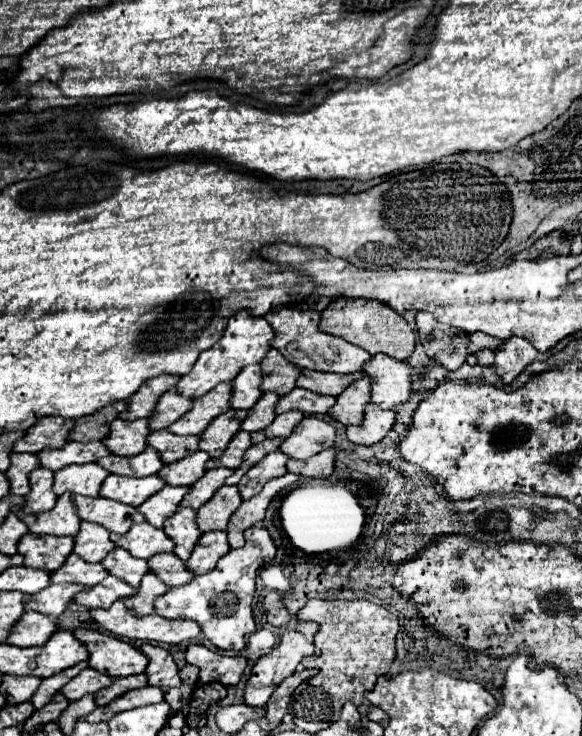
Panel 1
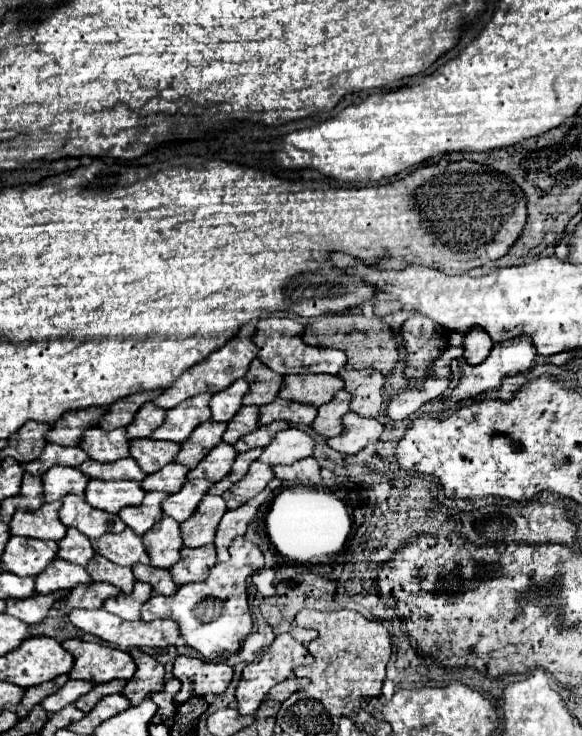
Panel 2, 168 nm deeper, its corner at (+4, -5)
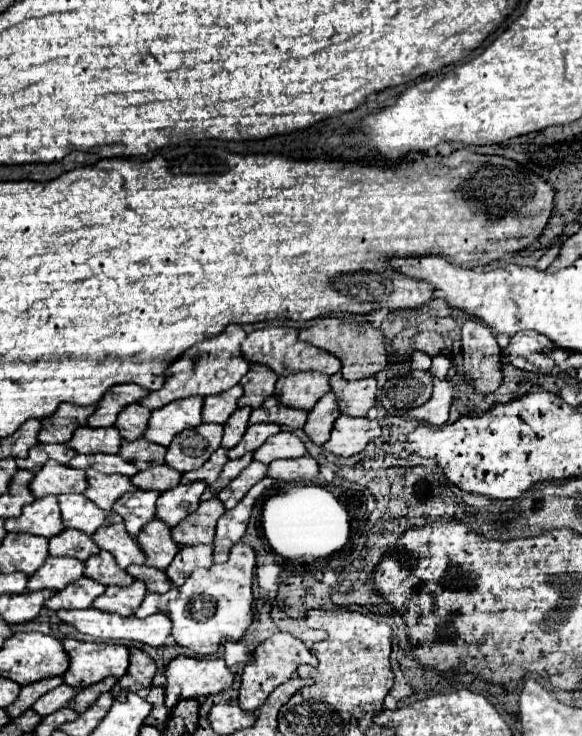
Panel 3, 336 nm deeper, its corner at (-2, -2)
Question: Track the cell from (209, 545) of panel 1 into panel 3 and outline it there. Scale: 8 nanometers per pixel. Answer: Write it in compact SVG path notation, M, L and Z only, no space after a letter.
M193 545L181 547L171 565L165 569L167 577L173 585L183 585L185 579L197 567L211 567L213 565L213 547L211 545Z

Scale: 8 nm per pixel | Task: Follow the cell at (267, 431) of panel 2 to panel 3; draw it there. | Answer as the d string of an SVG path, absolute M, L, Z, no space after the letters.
M261 423L261 425L251 425L243 439L239 441L237 447L229 449L229 459L237 459L241 455L245 455L247 451L255 451L259 445L263 445L271 435L279 433L281 427L279 425L271 425L271 423Z

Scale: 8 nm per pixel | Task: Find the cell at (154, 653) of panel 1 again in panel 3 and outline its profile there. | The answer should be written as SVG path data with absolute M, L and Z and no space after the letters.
M129 649L129 669L127 673L117 681L117 685L111 689L111 695L115 701L123 701L129 691L141 691L151 685L151 679L155 675L157 667L155 661L141 649Z

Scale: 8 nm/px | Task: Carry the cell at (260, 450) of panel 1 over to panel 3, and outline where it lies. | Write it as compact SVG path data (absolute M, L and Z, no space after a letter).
M245 453L245 455L239 457L239 459L227 461L225 467L223 467L223 471L221 471L221 475L219 475L219 481L211 487L211 493L221 491L221 487L225 487L231 479L235 479L235 477L237 477L237 475L239 475L251 461L253 461L253 453Z

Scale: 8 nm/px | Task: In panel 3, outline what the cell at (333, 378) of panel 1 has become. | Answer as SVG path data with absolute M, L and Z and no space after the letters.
M307 371L307 373L279 377L273 395L275 395L275 399L279 399L279 403L283 403L287 407L311 411L313 405L329 391L331 391L329 375L321 375L317 371Z

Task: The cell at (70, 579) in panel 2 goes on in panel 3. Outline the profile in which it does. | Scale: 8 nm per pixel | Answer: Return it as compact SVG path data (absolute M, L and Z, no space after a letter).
M49 557L43 567L35 575L29 575L27 589L39 591L39 589L53 589L61 591L75 579L83 575L83 563L73 557Z

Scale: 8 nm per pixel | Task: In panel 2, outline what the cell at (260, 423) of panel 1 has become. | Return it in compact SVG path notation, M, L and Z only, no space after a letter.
M243 406L235 414L235 418L227 424L227 432L223 434L223 440L229 444L235 444L241 436L255 432L259 428L257 416L259 416L259 406Z

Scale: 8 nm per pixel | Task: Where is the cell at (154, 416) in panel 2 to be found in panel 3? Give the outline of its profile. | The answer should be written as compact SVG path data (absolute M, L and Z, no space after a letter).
M133 403L131 407L125 407L119 413L119 419L115 421L115 427L119 429L119 435L125 441L135 441L135 439L139 439L143 435L143 429L147 427L149 415L151 415L149 409L145 409L139 403Z

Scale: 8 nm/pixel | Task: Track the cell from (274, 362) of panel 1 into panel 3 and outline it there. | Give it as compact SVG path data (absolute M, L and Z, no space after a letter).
M251 363L251 371L247 371L247 375L241 379L243 397L239 399L239 407L251 407L251 409L261 407L263 401L273 395L275 381L277 375L269 367Z

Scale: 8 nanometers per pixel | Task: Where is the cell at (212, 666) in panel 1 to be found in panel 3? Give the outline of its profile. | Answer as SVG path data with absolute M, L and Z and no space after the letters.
M179 655L165 669L165 703L173 709L181 699L215 695L233 683L223 659L195 659Z

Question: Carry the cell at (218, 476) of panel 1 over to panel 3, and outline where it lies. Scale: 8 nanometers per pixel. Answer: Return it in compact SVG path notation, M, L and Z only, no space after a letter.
M189 483L189 485L177 485L165 493L159 495L157 499L157 511L155 519L161 519L169 527L175 527L179 521L183 521L187 515L191 515L197 505L201 493L207 489L205 483Z

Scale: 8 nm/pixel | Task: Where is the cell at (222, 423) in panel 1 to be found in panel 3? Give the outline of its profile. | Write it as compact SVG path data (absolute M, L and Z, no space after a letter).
M201 423L195 429L181 431L167 447L165 463L179 473L199 469L221 445L223 425Z

